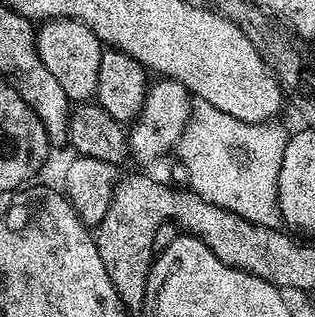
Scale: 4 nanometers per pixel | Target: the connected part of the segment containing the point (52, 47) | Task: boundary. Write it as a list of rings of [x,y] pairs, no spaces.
[[[54,18],[36,31],[36,47],[42,64],[50,71],[69,103],[83,104],[95,99],[98,88],[98,64],[102,60],[102,44],[86,24],[76,18]]]

